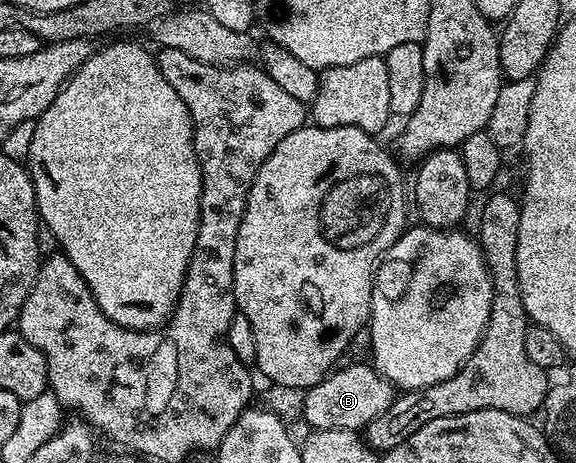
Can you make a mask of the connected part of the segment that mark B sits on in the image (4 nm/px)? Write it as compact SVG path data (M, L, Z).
M369 362L352 363L331 370L315 387L309 388L302 399L302 415L307 428L315 431L344 429L358 431L376 421L380 413L389 411L396 398L395 388Z

